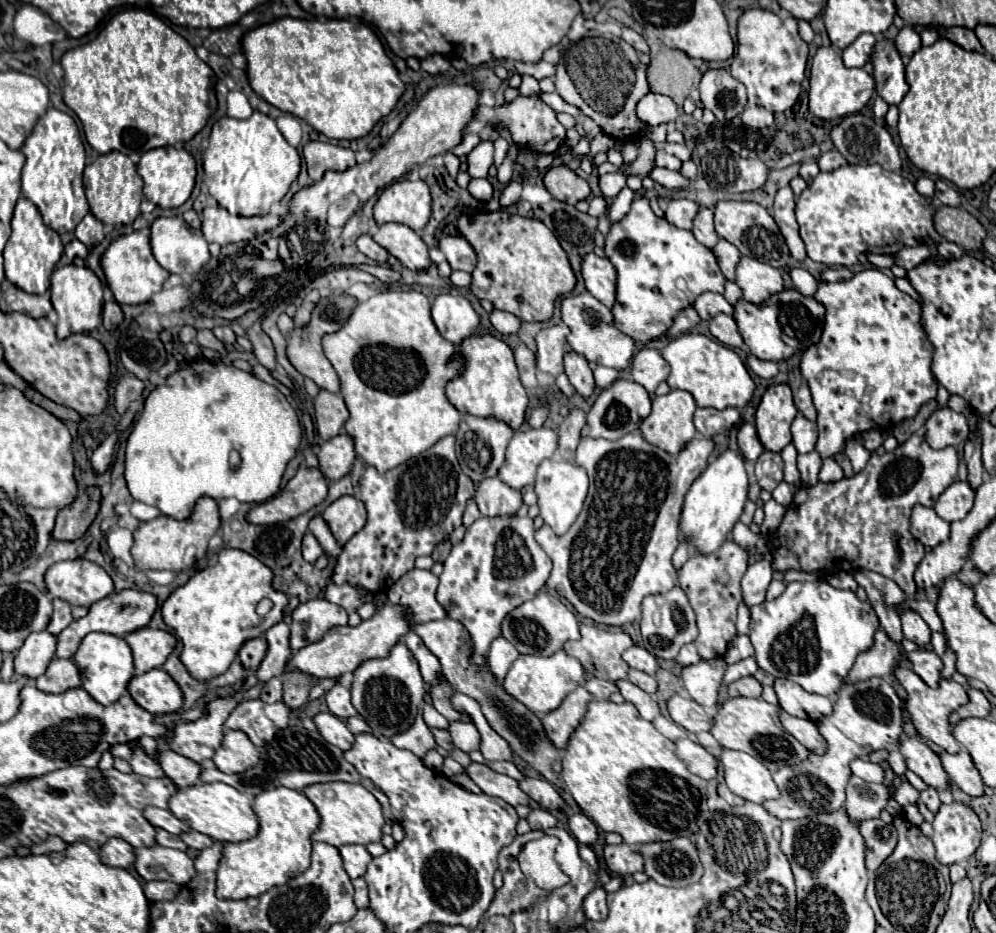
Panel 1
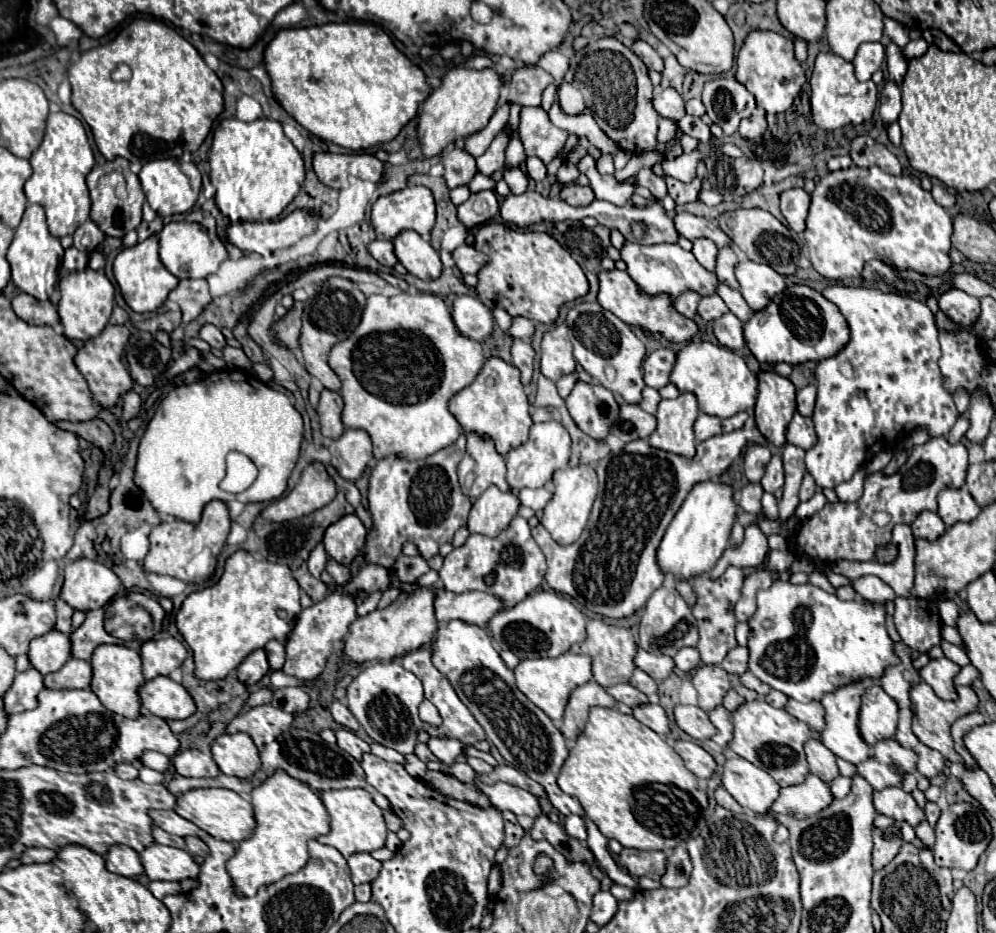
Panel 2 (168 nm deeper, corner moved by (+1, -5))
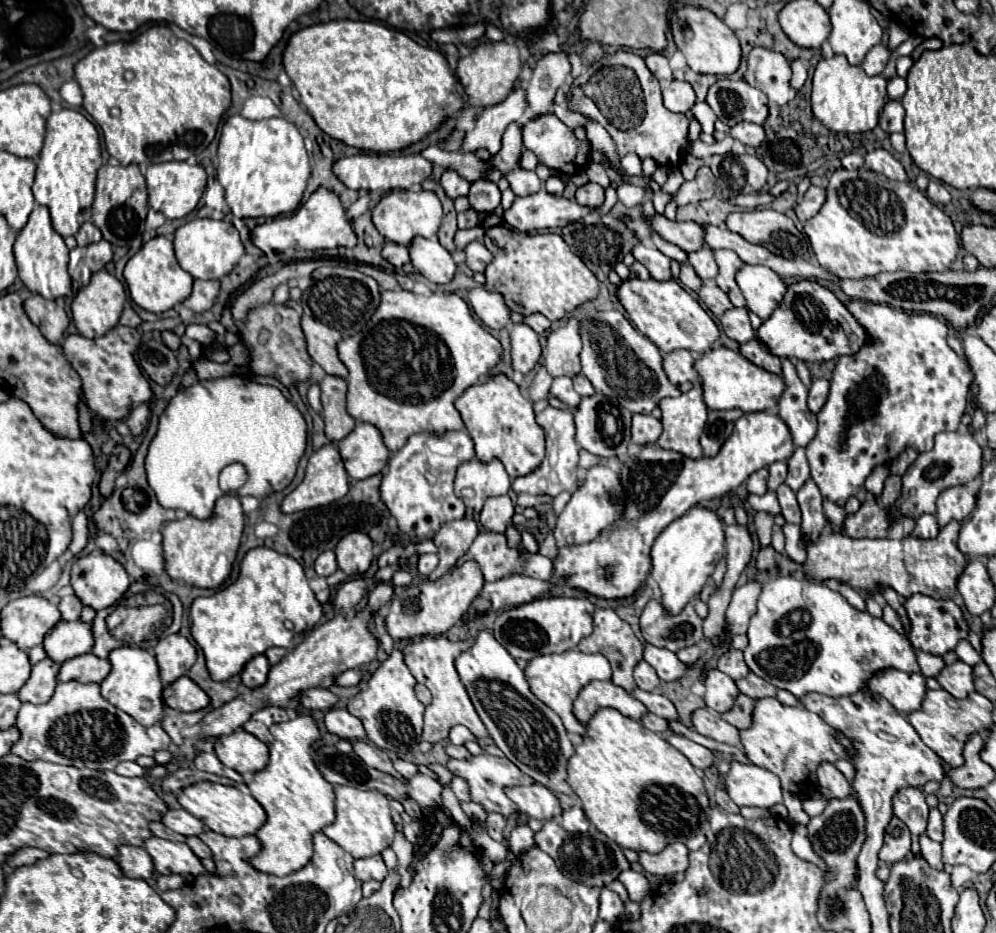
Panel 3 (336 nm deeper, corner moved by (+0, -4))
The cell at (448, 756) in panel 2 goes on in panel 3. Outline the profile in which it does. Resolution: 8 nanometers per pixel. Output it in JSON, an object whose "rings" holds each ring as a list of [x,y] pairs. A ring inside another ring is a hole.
{"rings":[[[455,726],[455,728],[451,728],[449,740],[451,740],[453,744],[463,744],[463,742],[467,742],[467,740],[475,740],[475,742],[477,742],[477,738],[475,738],[475,736],[471,734],[471,730],[465,728],[465,726]]]}

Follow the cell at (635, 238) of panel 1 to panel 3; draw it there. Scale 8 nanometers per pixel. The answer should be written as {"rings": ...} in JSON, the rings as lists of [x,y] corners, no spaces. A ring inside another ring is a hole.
{"rings":[[[637,244],[633,248],[633,256],[637,262],[641,262],[655,280],[671,280],[671,260],[659,252],[657,248],[651,248],[651,246],[645,246],[645,244]]]}

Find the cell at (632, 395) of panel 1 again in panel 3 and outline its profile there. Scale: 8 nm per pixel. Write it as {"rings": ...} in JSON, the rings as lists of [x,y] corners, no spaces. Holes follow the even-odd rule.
{"rings":[[[635,414],[633,416],[633,444],[637,446],[645,446],[645,444],[655,444],[661,436],[661,422],[653,416],[645,416],[645,414]]]}

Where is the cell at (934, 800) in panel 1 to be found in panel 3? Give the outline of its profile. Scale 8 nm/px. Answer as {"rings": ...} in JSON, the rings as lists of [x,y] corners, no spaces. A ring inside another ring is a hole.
{"rings":[[[933,808],[931,814],[929,814],[927,836],[935,842],[943,842],[943,820],[941,820],[941,812],[937,808]]]}

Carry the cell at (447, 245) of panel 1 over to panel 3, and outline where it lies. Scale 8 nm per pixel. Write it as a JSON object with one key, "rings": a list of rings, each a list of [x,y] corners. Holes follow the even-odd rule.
{"rings":[[[471,242],[467,248],[467,266],[473,270],[473,272],[485,272],[487,264],[493,260],[491,252],[485,248],[485,244],[481,242]]]}

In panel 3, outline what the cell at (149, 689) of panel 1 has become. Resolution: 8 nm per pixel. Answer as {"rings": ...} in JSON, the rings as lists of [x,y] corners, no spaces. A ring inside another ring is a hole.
{"rings":[[[187,676],[175,680],[171,686],[165,688],[163,698],[167,706],[181,710],[181,712],[195,712],[209,706],[209,696]]]}

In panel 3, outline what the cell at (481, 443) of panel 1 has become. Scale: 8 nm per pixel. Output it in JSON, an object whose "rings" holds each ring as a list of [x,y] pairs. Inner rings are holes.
{"rings":[[[473,458],[471,462],[459,466],[455,480],[455,494],[465,502],[467,508],[479,512],[487,498],[507,494],[509,486],[511,478],[507,476],[499,460],[483,464],[481,460]]]}

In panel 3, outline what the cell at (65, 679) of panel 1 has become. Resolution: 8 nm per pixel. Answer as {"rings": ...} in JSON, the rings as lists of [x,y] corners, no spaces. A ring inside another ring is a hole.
{"rings":[[[81,654],[61,664],[59,680],[77,680],[77,682],[101,682],[111,672],[109,660],[97,658],[95,654]]]}

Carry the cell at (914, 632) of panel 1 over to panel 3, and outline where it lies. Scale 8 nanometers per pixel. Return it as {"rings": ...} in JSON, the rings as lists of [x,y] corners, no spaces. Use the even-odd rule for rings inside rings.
{"rings":[[[915,594],[915,596],[907,598],[903,602],[903,606],[907,608],[907,614],[909,614],[909,620],[911,620],[909,640],[921,652],[943,656],[945,652],[955,650],[959,640],[965,640],[969,636],[967,620],[963,618],[961,608],[953,600],[943,600],[943,598],[931,598],[931,596]]]}

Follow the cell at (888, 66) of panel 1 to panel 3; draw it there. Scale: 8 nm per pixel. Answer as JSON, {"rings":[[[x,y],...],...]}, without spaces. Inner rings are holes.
{"rings":[[[889,100],[883,108],[883,114],[879,118],[879,126],[893,134],[893,132],[903,132],[903,116],[905,116],[905,110],[901,106],[899,100]]]}

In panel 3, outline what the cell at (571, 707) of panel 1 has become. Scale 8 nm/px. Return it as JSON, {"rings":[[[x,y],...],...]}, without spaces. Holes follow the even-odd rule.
{"rings":[[[593,680],[589,682],[577,696],[573,704],[575,716],[587,724],[589,718],[599,710],[599,708],[613,708],[621,712],[623,716],[629,716],[633,720],[641,720],[647,714],[647,708],[635,700],[627,690],[615,686],[613,682],[601,682]]]}

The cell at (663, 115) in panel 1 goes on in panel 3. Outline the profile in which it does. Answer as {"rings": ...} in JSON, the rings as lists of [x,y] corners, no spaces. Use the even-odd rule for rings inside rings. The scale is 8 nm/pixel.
{"rings":[[[673,80],[663,88],[663,102],[671,112],[687,112],[697,102],[697,96],[689,82]]]}

